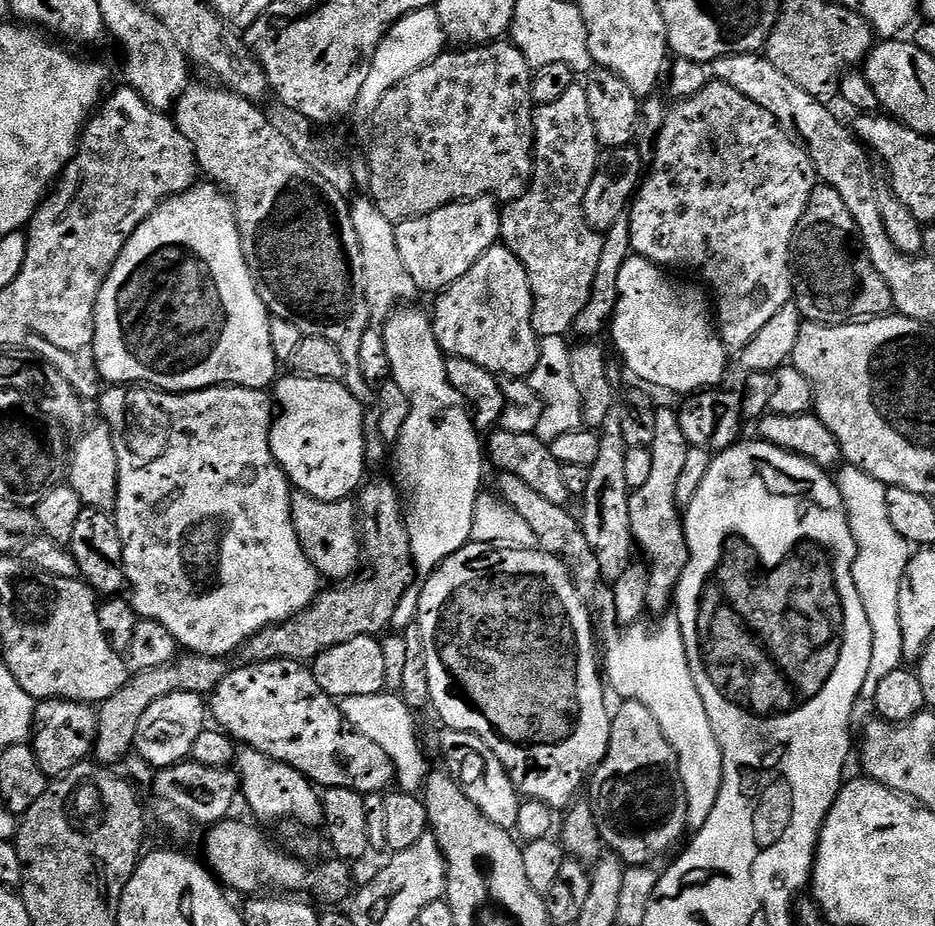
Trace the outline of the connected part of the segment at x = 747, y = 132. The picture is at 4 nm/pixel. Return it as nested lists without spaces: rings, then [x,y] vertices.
[[[713,79],[702,90],[698,90],[698,94],[685,100],[675,101],[667,109],[665,122],[659,125],[659,132],[654,136],[654,141],[656,141],[656,157],[653,158],[652,164],[650,160],[650,167],[643,177],[628,212],[631,251],[637,256],[659,264],[665,270],[685,268],[688,272],[697,272],[705,280],[703,283],[711,289],[714,296],[714,291],[716,291],[714,320],[718,325],[720,341],[724,343],[724,347],[728,349],[729,353],[739,354],[752,341],[754,334],[758,334],[758,330],[762,330],[762,326],[766,326],[766,322],[770,322],[770,318],[774,318],[774,314],[778,314],[778,310],[782,310],[782,306],[786,306],[793,299],[792,262],[790,259],[792,236],[796,232],[802,214],[808,209],[810,194],[818,183],[816,166],[808,157],[807,151],[785,129],[780,127],[780,123],[770,113],[762,110],[762,106],[750,102],[750,98],[746,98],[746,94],[738,94],[738,90],[734,90],[734,86],[723,84],[721,80],[717,79]]]

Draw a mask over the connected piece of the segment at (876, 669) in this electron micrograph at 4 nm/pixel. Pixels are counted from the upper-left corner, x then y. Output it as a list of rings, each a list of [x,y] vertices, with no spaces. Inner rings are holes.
[[[845,463],[835,477],[836,489],[844,499],[844,511],[848,514],[848,525],[856,539],[856,561],[852,567],[854,586],[862,594],[862,606],[866,606],[866,618],[870,618],[872,631],[872,657],[870,674],[860,691],[860,700],[875,701],[878,686],[904,660],[902,650],[902,622],[898,622],[898,590],[902,586],[902,574],[906,574],[908,560],[913,554],[908,540],[890,526],[886,514],[886,494],[889,485],[878,482],[853,464]]]

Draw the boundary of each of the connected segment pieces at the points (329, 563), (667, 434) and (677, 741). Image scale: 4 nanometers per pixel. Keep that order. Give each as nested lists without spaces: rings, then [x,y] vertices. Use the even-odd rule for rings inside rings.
[[[296,490],[292,494],[292,521],[298,542],[319,570],[321,577],[332,582],[344,582],[357,575],[356,567],[362,564],[362,541],[358,523],[358,508],[351,499],[319,500]]]
[[[663,406],[656,409],[656,441],[650,446],[654,467],[650,469],[650,478],[642,486],[638,486],[628,497],[630,502],[630,526],[632,527],[632,538],[637,549],[644,551],[643,559],[648,569],[648,593],[646,602],[647,611],[663,613],[671,609],[674,604],[673,593],[680,585],[682,574],[688,565],[688,539],[684,533],[684,521],[682,519],[682,506],[676,501],[678,494],[678,478],[682,475],[682,469],[686,462],[686,454],[690,445],[686,442],[686,434],[682,434],[680,417],[675,411],[672,412]]]
[[[668,614],[664,618],[665,620],[657,626],[656,632],[652,628],[636,626],[631,630],[620,630],[624,632],[616,632],[609,638],[608,660],[606,656],[606,684],[611,691],[613,688],[620,695],[621,701],[642,702],[642,706],[646,706],[654,714],[654,718],[658,718],[658,726],[662,726],[662,734],[666,734],[670,746],[674,746],[678,758],[678,766],[686,790],[689,829],[698,830],[706,826],[706,818],[710,818],[718,802],[718,794],[724,781],[724,759],[722,750],[718,746],[718,738],[710,726],[710,718],[706,714],[702,694],[698,694],[698,686],[694,686],[692,681],[680,624],[676,621],[675,615]]]

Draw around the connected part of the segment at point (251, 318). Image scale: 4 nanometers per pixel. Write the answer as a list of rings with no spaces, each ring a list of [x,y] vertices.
[[[197,182],[192,185],[190,190],[172,196],[158,205],[154,214],[150,214],[150,218],[146,218],[146,222],[142,222],[142,226],[138,226],[138,230],[134,230],[134,234],[126,242],[122,254],[118,254],[110,274],[104,279],[104,285],[98,294],[96,303],[96,333],[94,334],[96,372],[101,381],[109,380],[107,383],[112,386],[151,386],[166,392],[196,392],[200,388],[221,386],[264,390],[278,376],[276,373],[278,361],[274,354],[274,346],[270,346],[270,322],[272,319],[268,307],[256,293],[256,283],[244,257],[236,221],[236,207],[217,185],[211,182]]]

